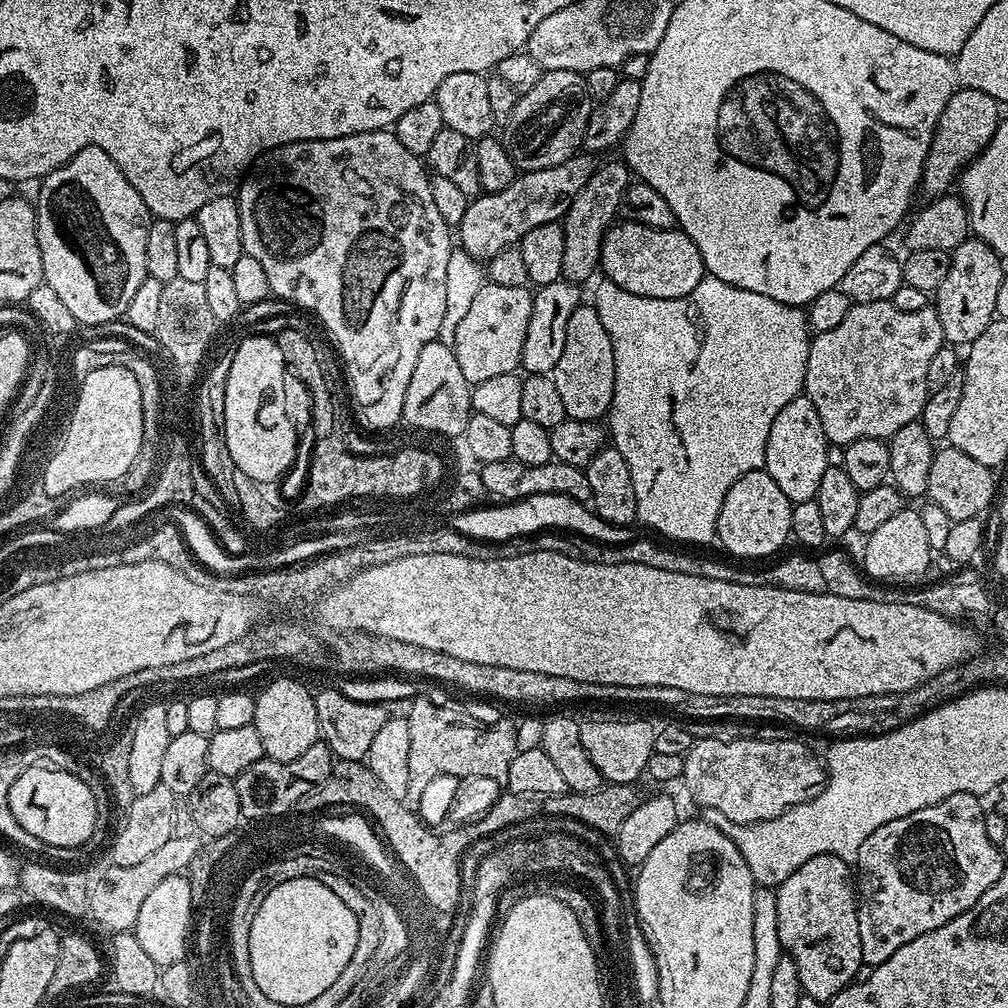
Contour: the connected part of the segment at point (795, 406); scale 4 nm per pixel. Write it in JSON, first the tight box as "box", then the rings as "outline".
{"box":[763,394,830,504],"outline":[[[803,394],[796,396],[774,418],[774,426],[770,426],[770,438],[766,438],[766,458],[763,471],[778,482],[782,494],[793,504],[814,500],[818,494],[818,482],[822,482],[822,474],[830,467],[828,460],[830,445],[824,437],[822,418],[818,418],[818,410],[814,410],[814,402]]]}

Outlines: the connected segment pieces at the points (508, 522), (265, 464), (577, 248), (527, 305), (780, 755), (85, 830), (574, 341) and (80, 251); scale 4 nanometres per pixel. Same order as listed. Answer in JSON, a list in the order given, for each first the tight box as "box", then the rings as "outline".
[{"box":[450,494,636,545],"outline":[[[558,494],[532,495],[526,500],[500,502],[496,508],[468,511],[466,514],[454,517],[450,526],[456,532],[466,534],[467,537],[492,543],[508,541],[514,537],[531,537],[549,530],[575,534],[583,539],[608,545],[629,544],[636,538],[633,527],[608,523],[598,518],[583,501]]]},{"box":[225,334,296,486],"outline":[[[248,334],[236,348],[225,386],[225,444],[232,452],[235,471],[241,477],[256,479],[260,485],[268,486],[296,460],[296,428],[288,417],[288,392],[284,389],[284,348],[272,336],[255,334]]]},{"box":[562,159,630,282],"outline":[[[619,159],[609,164],[601,163],[592,177],[578,190],[578,194],[570,202],[568,213],[564,215],[564,241],[562,242],[562,268],[563,279],[573,282],[584,282],[584,279],[593,271],[597,271],[600,263],[600,251],[604,234],[612,227],[617,219],[616,211],[622,208],[624,194],[630,183],[630,169]]]},{"box":[454,282,533,385],"outline":[[[485,282],[482,290],[478,290],[473,304],[468,308],[462,322],[458,322],[458,330],[454,330],[454,358],[458,358],[458,367],[470,385],[486,382],[501,374],[510,374],[520,368],[522,358],[522,342],[526,342],[526,326],[530,326],[530,310],[532,309],[533,293],[527,287],[498,286]]]},{"box":[682,740,826,824],"outline":[[[700,740],[684,755],[682,784],[704,808],[724,815],[731,823],[754,824],[777,819],[784,811],[815,798],[824,788],[826,764],[800,740]]]},{"box":[8,767,98,850],"outline":[[[41,767],[27,768],[8,791],[10,810],[26,834],[34,834],[34,838],[44,844],[73,850],[79,850],[98,832],[95,812],[97,799],[97,793],[85,778]]]},{"box":[550,306,614,421],"outline":[[[581,306],[570,314],[566,346],[562,346],[562,358],[558,358],[558,366],[554,366],[550,375],[554,386],[558,386],[562,403],[566,405],[567,419],[599,421],[607,417],[614,398],[614,346],[595,307]]]},{"box":[34,144,150,325],"outline":[[[87,144],[74,158],[54,169],[49,176],[39,181],[40,193],[34,199],[36,210],[36,233],[42,254],[43,283],[58,293],[58,298],[74,314],[77,325],[108,324],[120,320],[130,298],[138,291],[138,286],[147,278],[146,270],[146,230],[150,223],[150,213],[146,202],[130,186],[122,170],[102,150]]]}]

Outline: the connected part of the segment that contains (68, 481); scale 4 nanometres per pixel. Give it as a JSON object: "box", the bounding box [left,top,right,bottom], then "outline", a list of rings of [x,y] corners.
{"box":[42,365,146,495],"outline":[[[104,365],[86,374],[78,385],[80,393],[76,396],[72,417],[64,428],[64,437],[56,453],[42,468],[54,495],[68,494],[72,492],[71,488],[80,490],[84,488],[83,484],[96,484],[99,480],[113,482],[122,479],[138,455],[146,429],[145,393],[140,390],[128,367]]]}

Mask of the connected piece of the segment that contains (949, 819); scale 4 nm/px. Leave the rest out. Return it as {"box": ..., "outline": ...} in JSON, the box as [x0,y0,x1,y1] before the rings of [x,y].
{"box":[854,792,1006,965],"outline":[[[968,792],[950,794],[950,798],[942,802],[928,804],[922,810],[914,810],[914,814],[906,814],[906,818],[894,818],[894,822],[878,826],[878,830],[862,842],[854,863],[854,876],[858,881],[858,938],[862,938],[865,965],[886,962],[886,958],[906,946],[906,942],[914,942],[914,938],[922,938],[922,934],[946,926],[950,918],[958,918],[970,910],[970,906],[998,882],[1006,870],[1006,858],[998,845],[986,838],[986,808],[980,803],[981,797]]]}

